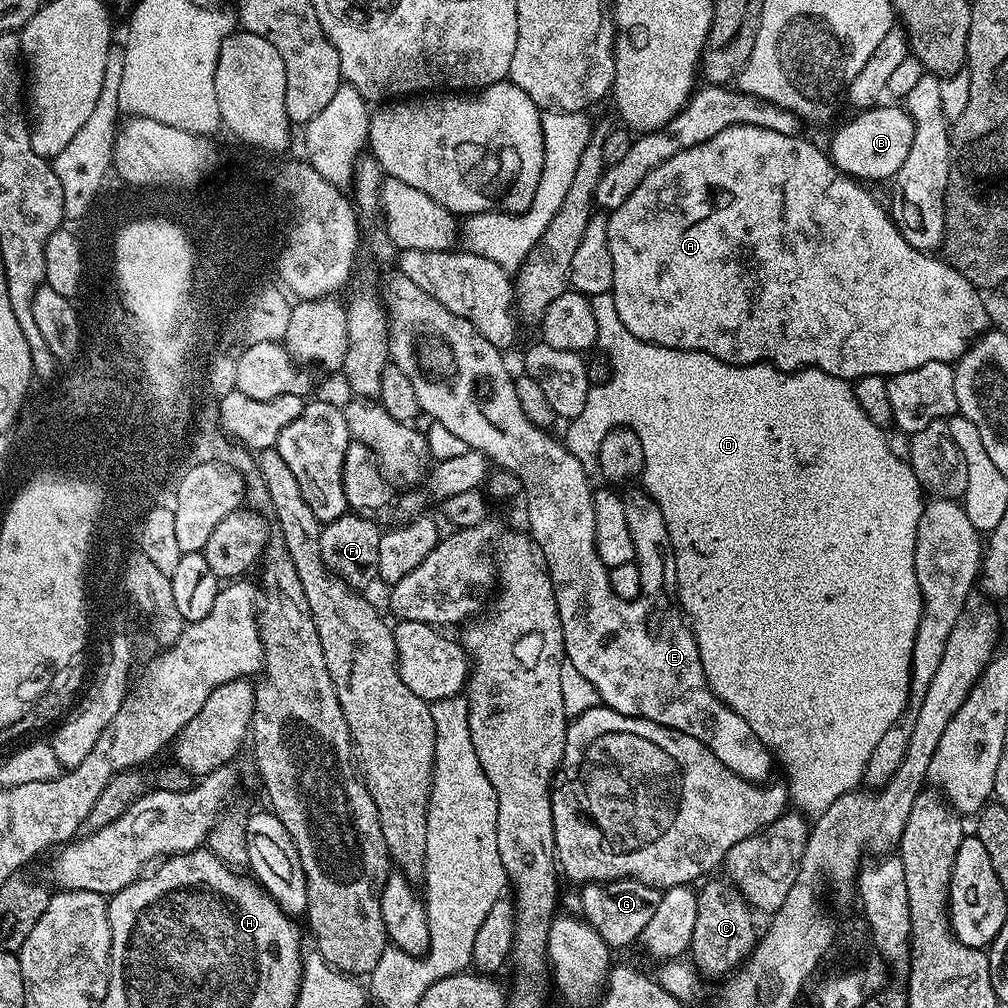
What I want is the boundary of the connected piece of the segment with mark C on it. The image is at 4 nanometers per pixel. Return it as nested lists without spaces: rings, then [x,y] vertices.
[[[728,878],[712,879],[705,879],[696,892],[698,919],[694,922],[690,949],[690,959],[695,964],[696,971],[704,978],[727,977],[735,973],[751,955],[758,941],[758,930],[756,932],[756,924],[752,921],[753,909],[744,900],[739,888]]]

